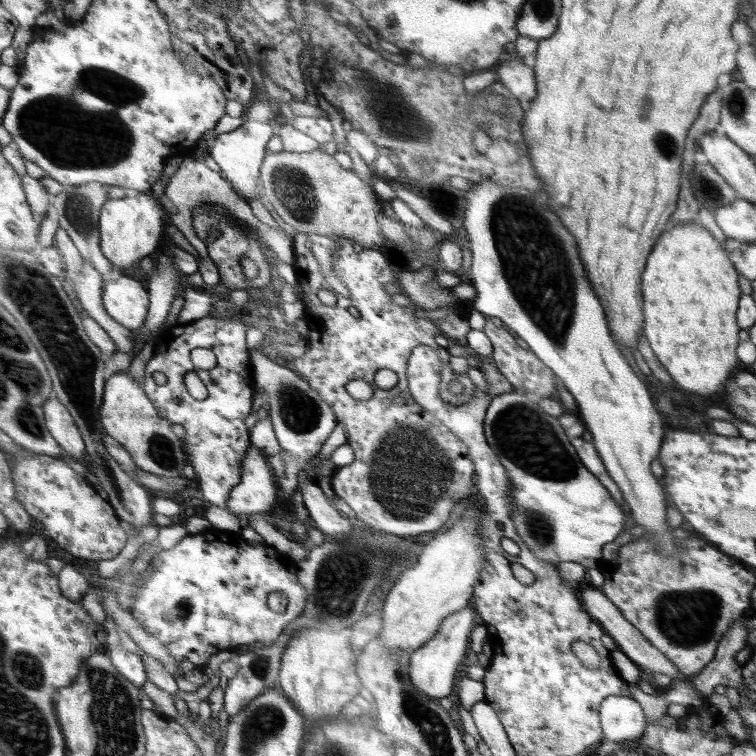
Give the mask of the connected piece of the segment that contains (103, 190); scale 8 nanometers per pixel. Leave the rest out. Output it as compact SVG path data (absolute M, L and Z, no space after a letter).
M84 183L79 185L64 186L62 192L51 200L51 206L56 210L59 226L68 234L75 248L80 252L83 260L88 260L92 268L96 269L102 276L109 278L113 276L114 267L112 263L102 255L100 251L100 232L98 222L100 211L104 203L109 200L108 185L102 183Z

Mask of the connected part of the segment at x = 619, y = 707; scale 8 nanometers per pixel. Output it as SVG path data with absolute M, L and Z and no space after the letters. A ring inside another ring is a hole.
M607 696L598 713L601 730L610 742L622 744L640 740L646 732L647 720L633 697Z

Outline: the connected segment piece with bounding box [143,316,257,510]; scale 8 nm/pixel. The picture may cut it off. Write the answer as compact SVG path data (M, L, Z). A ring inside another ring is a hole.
M212 316L192 321L190 324L181 324L177 329L170 330L161 339L158 340L157 349L150 361L146 364L144 374L143 391L146 396L153 402L156 408L164 410L164 418L168 419L171 424L182 424L186 435L182 439L183 448L186 451L188 463L193 466L196 472L197 480L200 483L200 489L203 498L211 505L226 509L226 502L230 496L230 491L241 480L241 462L243 461L244 452L251 444L250 435L244 420L253 412L257 406L254 399L256 390L254 386L254 369L250 363L249 348L246 342L246 333L248 327L242 320L232 319L224 320L224 318L214 319ZM194 348L208 348L216 355L216 365L212 370L198 370L194 368L194 364L190 362L190 352ZM154 372L161 372L166 375L166 383L162 385L156 384L152 375ZM189 372L195 372L202 382L206 385L208 396L204 400L197 400L192 397L184 384L184 375Z

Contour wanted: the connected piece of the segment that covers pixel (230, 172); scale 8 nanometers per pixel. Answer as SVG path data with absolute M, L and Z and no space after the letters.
M244 121L236 130L220 133L209 147L209 154L220 166L224 178L244 194L246 202L249 202L251 198L257 198L258 194L262 196L260 167L266 155L267 142L272 135L273 130L268 123Z

